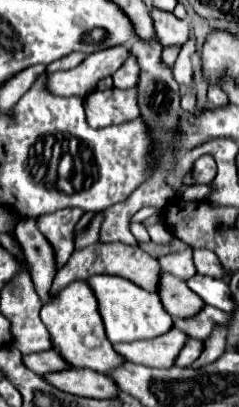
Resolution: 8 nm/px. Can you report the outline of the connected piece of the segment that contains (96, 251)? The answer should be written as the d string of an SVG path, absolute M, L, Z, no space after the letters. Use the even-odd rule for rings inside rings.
M96 242L92 246L74 250L68 264L58 270L58 274L54 278L54 288L64 288L66 284L70 284L74 280L88 280L94 274L116 274L116 276L128 278L130 282L142 286L144 290L154 292L158 288L160 266L158 266L158 260L152 258L150 254L146 254L140 246L122 246L120 242L114 242L114 244Z

